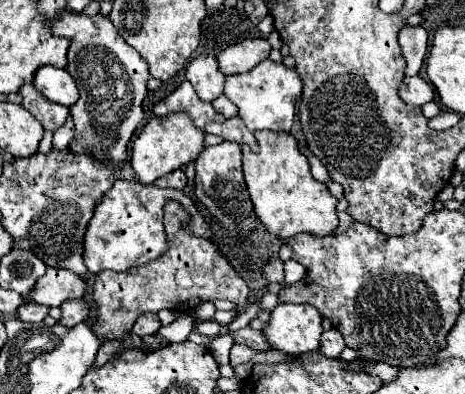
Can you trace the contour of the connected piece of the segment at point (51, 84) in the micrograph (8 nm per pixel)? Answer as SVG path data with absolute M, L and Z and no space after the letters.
M52 66L38 68L32 84L48 100L58 102L62 106L72 106L78 98L78 88L74 78L66 70L60 70L60 68L52 68Z

